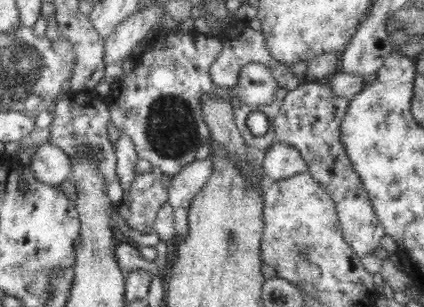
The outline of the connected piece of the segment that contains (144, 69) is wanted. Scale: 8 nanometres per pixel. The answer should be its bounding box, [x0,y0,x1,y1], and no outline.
[105,28,277,176]

